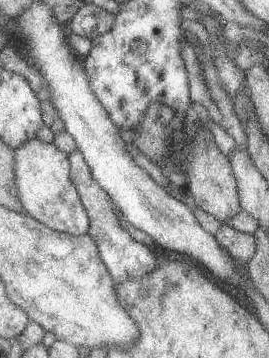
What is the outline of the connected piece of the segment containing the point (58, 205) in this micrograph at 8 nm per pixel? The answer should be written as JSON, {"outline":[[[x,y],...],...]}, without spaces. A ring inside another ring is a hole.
{"outline":[[[35,138],[17,150],[17,173],[24,204],[29,214],[40,222],[76,236],[91,232],[91,215],[83,204],[83,196],[73,179],[71,156],[58,146]]]}

